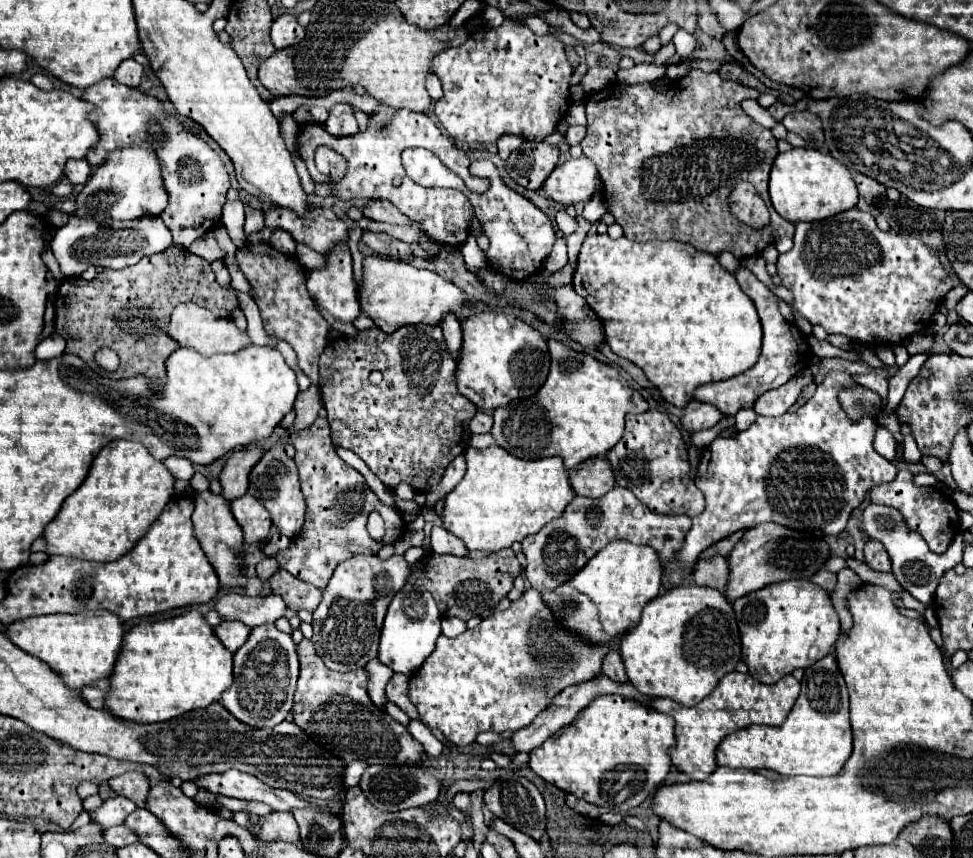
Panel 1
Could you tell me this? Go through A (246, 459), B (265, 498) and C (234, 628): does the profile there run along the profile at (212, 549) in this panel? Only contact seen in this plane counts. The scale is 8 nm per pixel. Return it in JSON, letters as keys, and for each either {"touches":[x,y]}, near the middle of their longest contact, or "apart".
{"A":{"touches":[224,499]},"B":"apart","C":"apart"}

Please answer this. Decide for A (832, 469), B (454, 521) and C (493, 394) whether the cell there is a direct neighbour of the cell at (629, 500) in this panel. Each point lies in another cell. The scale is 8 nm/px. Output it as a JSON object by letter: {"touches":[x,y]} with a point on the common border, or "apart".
{"A":{"touches":[682,541]},"B":{"touches":[549,521]},"C":"apart"}

